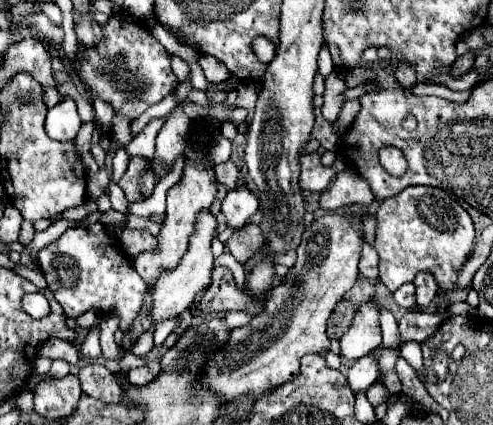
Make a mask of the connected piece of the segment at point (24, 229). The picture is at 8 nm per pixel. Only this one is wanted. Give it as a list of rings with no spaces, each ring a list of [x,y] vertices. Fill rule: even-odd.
[[[24,220],[21,225],[18,242],[26,247],[32,241],[34,234],[35,229],[33,223]]]

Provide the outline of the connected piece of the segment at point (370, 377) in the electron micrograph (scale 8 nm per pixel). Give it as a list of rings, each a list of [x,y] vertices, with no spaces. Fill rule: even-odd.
[[[365,355],[361,361],[355,361],[349,367],[347,381],[353,391],[365,391],[379,379],[379,369],[377,369],[377,355]]]

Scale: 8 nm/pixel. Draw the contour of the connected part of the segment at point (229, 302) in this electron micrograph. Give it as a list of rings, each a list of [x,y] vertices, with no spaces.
[[[215,267],[213,283],[199,301],[199,313],[211,315],[239,309],[249,315],[257,315],[263,309],[263,301],[255,301],[253,297],[245,295],[245,289],[237,289],[235,279],[227,267]]]

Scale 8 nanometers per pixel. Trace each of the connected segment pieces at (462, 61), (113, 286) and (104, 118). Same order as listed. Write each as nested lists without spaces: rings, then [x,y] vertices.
[[[467,53],[467,55],[463,55],[463,57],[457,57],[457,61],[451,65],[451,75],[453,75],[453,77],[465,75],[469,69],[473,69],[473,63],[475,63],[473,53]]]
[[[67,229],[57,241],[37,253],[39,267],[45,275],[47,289],[61,303],[67,317],[79,317],[89,309],[119,315],[119,327],[125,331],[137,317],[141,301],[145,297],[145,281],[133,273],[129,259],[123,255],[119,239],[109,233],[89,233],[87,229]]]
[[[93,97],[93,109],[95,109],[97,121],[103,123],[105,131],[109,131],[109,117],[113,117],[113,107],[107,105],[105,101],[101,101],[99,97]]]

